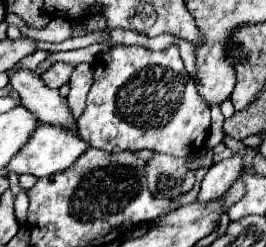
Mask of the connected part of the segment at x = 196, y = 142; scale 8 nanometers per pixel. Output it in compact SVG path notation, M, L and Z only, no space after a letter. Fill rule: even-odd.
M172 44L166 50L154 52L146 46L112 46L94 62L94 82L86 98L84 114L78 118L78 134L92 148L106 152L122 152L122 150L154 150L172 156L190 156L200 152L206 146L210 128L210 108L200 102L196 94L196 84L188 76L180 50Z

